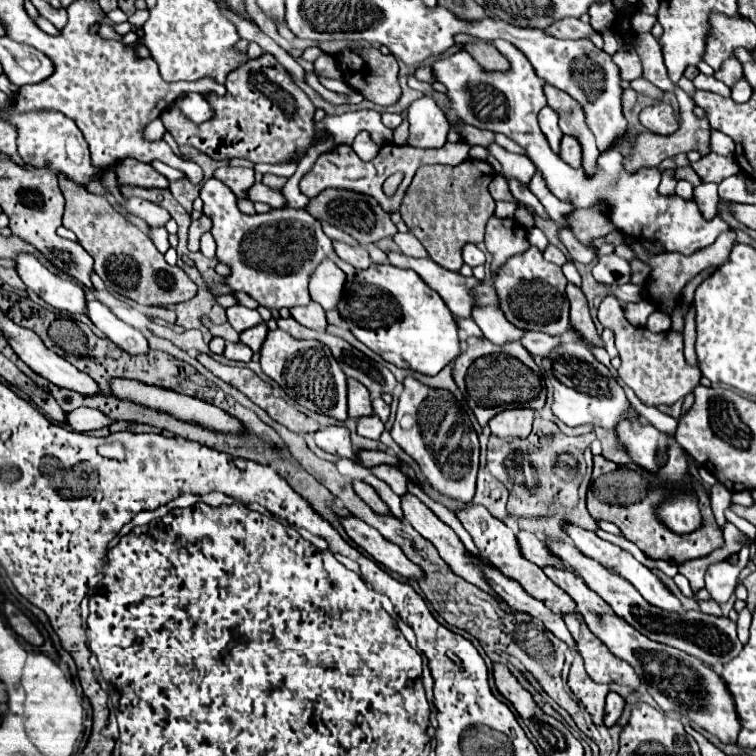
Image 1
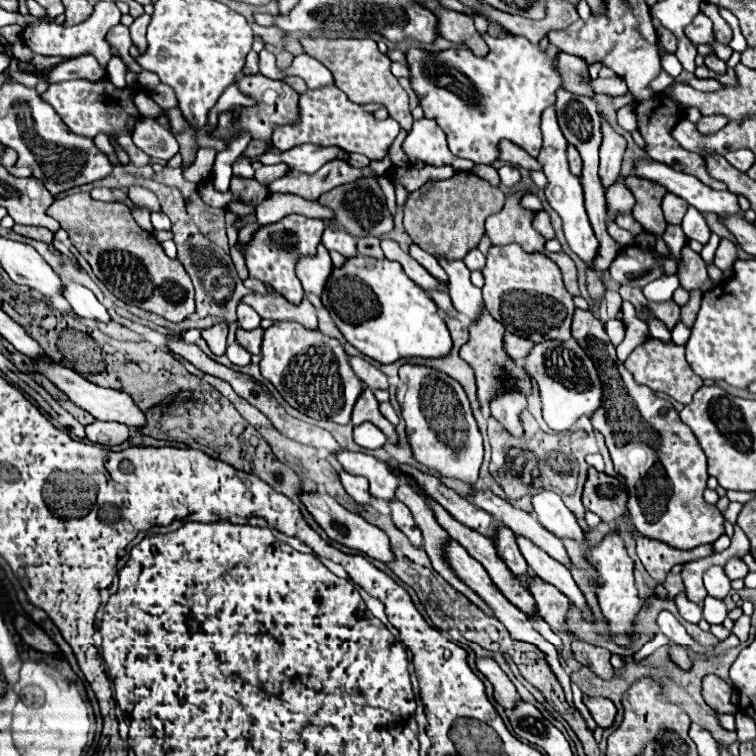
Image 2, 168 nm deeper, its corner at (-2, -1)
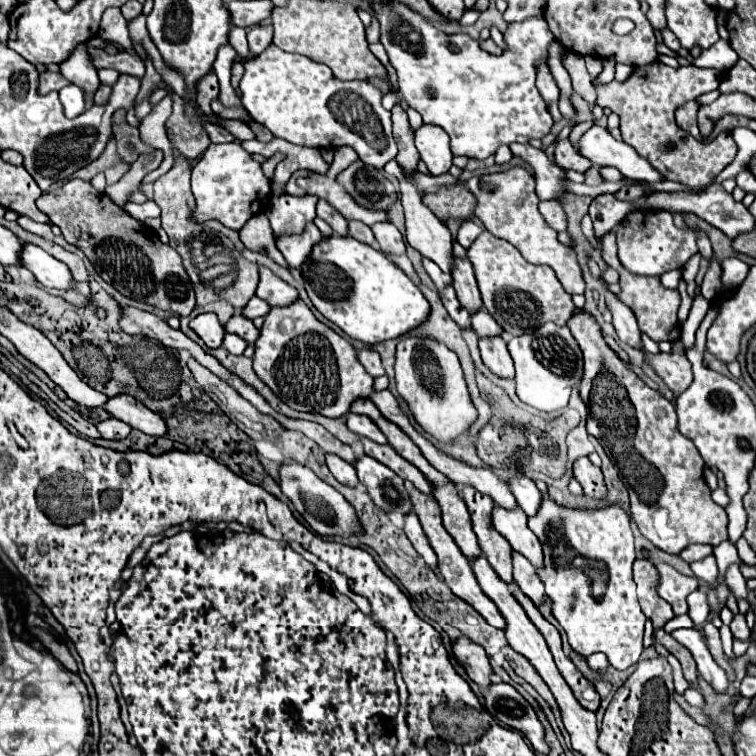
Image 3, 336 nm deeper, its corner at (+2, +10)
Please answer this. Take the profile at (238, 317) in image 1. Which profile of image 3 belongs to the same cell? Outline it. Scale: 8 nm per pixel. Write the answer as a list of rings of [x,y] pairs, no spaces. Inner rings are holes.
[[[252,296],[252,300],[248,300],[248,304],[242,308],[242,316],[250,318],[250,320],[256,316],[264,316],[268,312],[270,312],[270,306],[264,300],[260,300],[258,296]]]

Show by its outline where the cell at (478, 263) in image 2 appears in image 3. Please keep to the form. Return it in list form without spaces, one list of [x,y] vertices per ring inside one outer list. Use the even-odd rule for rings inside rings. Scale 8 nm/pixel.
[[[468,220],[468,222],[464,222],[464,224],[460,226],[456,240],[458,240],[458,244],[460,244],[460,246],[468,248],[468,246],[470,246],[478,236],[480,236],[480,232],[482,232],[482,228],[480,228],[480,226],[476,226],[472,220]]]

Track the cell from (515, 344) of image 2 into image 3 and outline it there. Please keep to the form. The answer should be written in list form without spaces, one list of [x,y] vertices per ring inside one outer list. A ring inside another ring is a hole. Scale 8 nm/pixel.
[[[484,310],[472,314],[472,328],[478,334],[478,338],[504,336],[504,330],[500,328],[500,324],[496,324],[496,320],[492,320],[492,316],[488,316],[488,312]]]

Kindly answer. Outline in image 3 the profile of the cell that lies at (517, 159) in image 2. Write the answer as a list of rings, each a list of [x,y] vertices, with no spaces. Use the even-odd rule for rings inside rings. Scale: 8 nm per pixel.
[[[512,144],[510,150],[512,150],[514,156],[528,162],[534,168],[534,172],[538,174],[536,184],[540,184],[540,190],[538,190],[540,200],[554,200],[566,190],[560,184],[560,180],[564,178],[564,172],[556,164],[552,164],[548,160],[544,150],[538,150],[538,148],[530,146],[530,144]]]

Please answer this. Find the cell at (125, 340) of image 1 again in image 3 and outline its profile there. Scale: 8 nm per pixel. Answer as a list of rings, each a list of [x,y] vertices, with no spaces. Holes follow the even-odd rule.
[[[24,244],[22,266],[28,268],[44,288],[74,290],[76,280],[70,268],[34,244]]]

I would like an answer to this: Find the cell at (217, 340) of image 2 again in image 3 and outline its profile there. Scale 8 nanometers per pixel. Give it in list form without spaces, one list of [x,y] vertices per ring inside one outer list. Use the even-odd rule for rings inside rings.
[[[214,312],[198,314],[196,318],[192,318],[190,326],[198,332],[198,336],[204,340],[204,344],[206,344],[208,348],[218,348],[218,346],[222,346],[224,326],[218,322],[218,316],[216,316]]]

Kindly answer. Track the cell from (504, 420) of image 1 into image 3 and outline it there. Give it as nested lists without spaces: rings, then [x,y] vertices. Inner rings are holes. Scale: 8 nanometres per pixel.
[[[484,338],[480,340],[480,354],[484,366],[498,378],[512,378],[514,364],[504,338]]]

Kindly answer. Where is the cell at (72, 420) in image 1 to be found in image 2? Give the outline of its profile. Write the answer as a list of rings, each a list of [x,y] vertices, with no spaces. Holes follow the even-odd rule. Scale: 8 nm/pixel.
[[[92,423],[86,427],[86,437],[92,443],[100,443],[100,445],[120,445],[128,439],[128,427],[124,427],[122,423]]]

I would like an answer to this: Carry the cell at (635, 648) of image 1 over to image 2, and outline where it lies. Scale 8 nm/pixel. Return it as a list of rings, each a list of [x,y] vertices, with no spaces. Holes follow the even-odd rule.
[[[518,535],[518,537],[516,537],[516,543],[518,543],[518,549],[520,549],[522,557],[526,559],[528,567],[530,567],[540,579],[544,579],[546,583],[554,585],[560,593],[564,593],[564,595],[584,613],[586,621],[592,623],[592,621],[594,621],[594,619],[592,619],[592,613],[590,613],[590,609],[588,609],[588,605],[586,605],[584,595],[580,593],[578,585],[574,583],[570,571],[568,571],[560,561],[552,559],[546,551],[542,551],[540,547],[536,547],[530,539]]]

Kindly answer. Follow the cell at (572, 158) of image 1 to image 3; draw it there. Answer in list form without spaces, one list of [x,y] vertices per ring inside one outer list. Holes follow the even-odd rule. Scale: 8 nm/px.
[[[560,140],[560,142],[556,144],[554,156],[556,156],[556,164],[558,164],[560,168],[572,168],[572,170],[576,170],[576,172],[584,172],[584,170],[588,170],[588,168],[592,166],[592,162],[584,160],[584,156],[580,156],[580,154],[572,148],[570,140]]]

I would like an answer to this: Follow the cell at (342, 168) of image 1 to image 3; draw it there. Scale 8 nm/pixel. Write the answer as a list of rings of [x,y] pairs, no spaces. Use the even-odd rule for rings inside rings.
[[[274,138],[268,144],[258,142],[258,140],[246,140],[246,142],[242,142],[242,148],[250,154],[262,154],[264,158],[272,158],[276,154],[282,154],[282,158],[276,164],[276,170],[270,178],[272,196],[284,194],[290,176],[300,168],[308,168],[308,170],[314,170],[318,174],[324,174],[330,168],[330,164],[320,156],[318,148],[296,146],[296,144],[290,144],[290,142],[280,140],[280,138]]]

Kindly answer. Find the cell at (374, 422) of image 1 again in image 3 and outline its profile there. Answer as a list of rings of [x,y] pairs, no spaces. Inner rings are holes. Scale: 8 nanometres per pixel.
[[[348,412],[348,428],[358,434],[358,436],[364,436],[364,438],[370,438],[378,444],[384,444],[386,442],[386,436],[380,432],[380,428],[364,414],[352,414]]]

